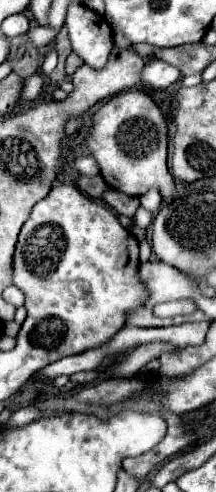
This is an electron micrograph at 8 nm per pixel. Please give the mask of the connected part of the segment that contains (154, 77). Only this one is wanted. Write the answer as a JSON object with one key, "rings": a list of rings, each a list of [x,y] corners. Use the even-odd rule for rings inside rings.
{"rings":[[[151,62],[143,68],[143,82],[155,90],[163,90],[181,78],[181,70],[167,62]]]}

